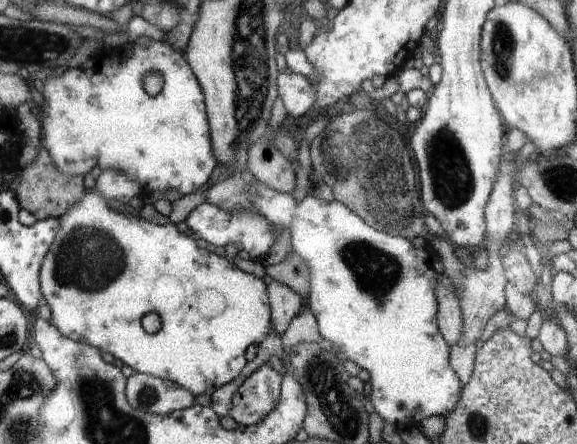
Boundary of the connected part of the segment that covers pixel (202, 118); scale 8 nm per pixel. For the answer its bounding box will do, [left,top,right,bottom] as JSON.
[39,36,216,198]

